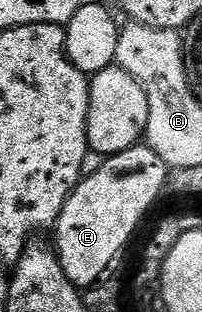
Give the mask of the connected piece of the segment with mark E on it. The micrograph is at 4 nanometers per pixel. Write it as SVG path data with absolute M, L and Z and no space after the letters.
M146 144L129 148L120 154L106 157L103 166L93 175L84 177L69 196L57 223L59 235L53 241L59 256L59 263L69 276L69 280L80 288L90 288L104 277L103 273L115 262L115 257L126 248L135 234L135 229L143 222L143 217L151 210L151 205L164 193L169 167L157 156L157 152Z

